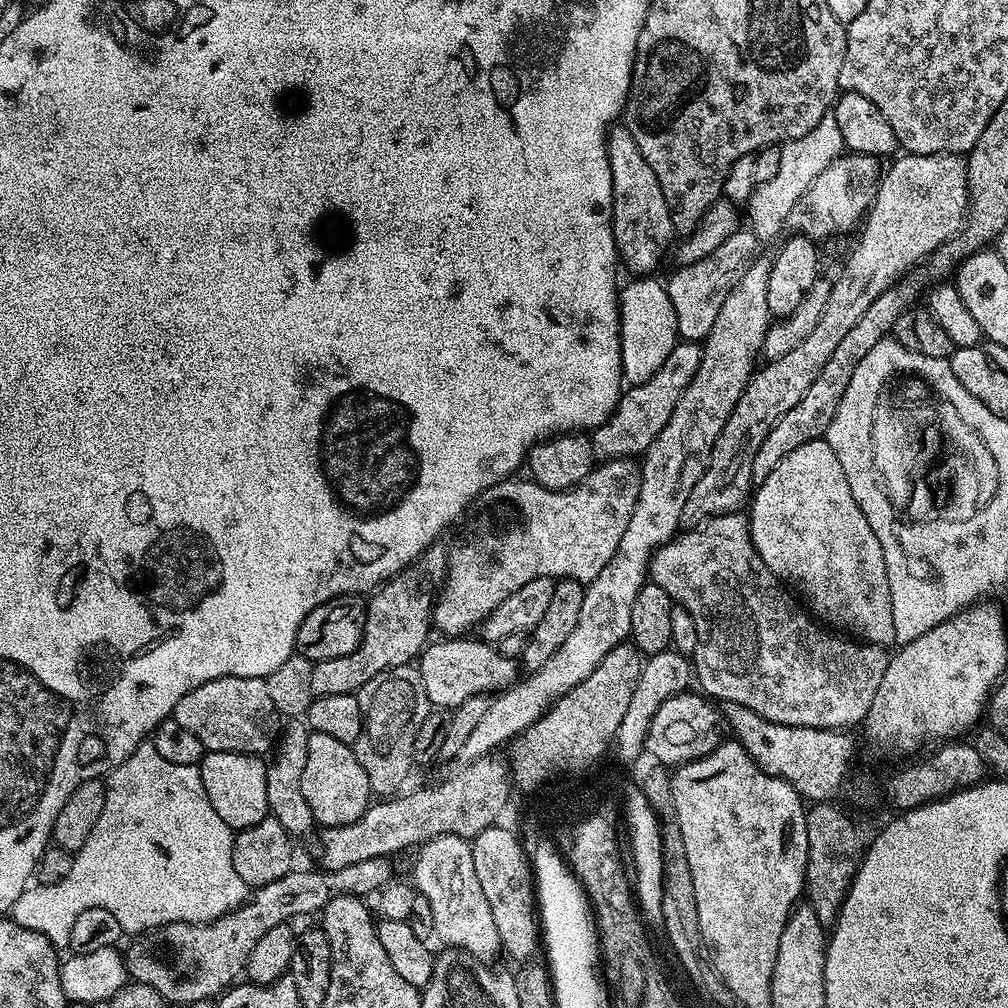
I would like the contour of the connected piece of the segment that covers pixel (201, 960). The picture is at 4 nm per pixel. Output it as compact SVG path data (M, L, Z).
M379 856L378 858L366 858L366 862L354 862L354 866L346 866L342 870L326 872L299 872L293 870L286 873L278 882L270 882L266 886L255 889L249 899L245 900L239 908L232 912L219 916L206 924L164 924L160 928L153 928L145 932L132 944L132 949L126 952L126 963L128 975L135 983L145 984L158 994L164 997L169 1005L188 1004L194 1006L199 1000L212 1000L219 997L225 990L233 987L236 975L245 971L250 950L254 948L254 942L266 934L266 930L274 930L274 926L287 924L295 921L295 916L308 916L311 912L319 913L324 905L334 896L358 896L368 898L368 895L375 893L384 887L389 880L393 879L394 872L390 865L389 857Z

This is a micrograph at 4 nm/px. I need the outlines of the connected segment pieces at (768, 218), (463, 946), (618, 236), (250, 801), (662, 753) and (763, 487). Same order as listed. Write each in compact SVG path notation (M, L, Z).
M832 114L824 116L822 122L818 122L818 126L810 130L810 134L802 134L802 138L794 138L781 147L782 162L778 165L778 174L774 174L770 182L757 184L746 201L746 220L747 223L748 220L752 223L749 224L750 231L756 235L757 241L772 240L781 229L785 229L790 210L794 210L798 198L806 194L810 182L814 182L814 178L818 178L818 174L822 174L822 170L826 170L830 162L845 155L845 152L842 130L838 130L838 122Z
M439 836L429 840L419 852L414 887L428 899L435 935L440 935L448 948L458 948L474 958L492 962L502 952L500 935L498 926L494 926L494 914L490 914L490 902L482 894L478 874L474 874L471 843L462 836Z
M616 126L608 134L608 161L610 162L610 178L612 179L612 233L616 243L619 259L629 268L632 274L652 274L664 260L668 252L668 243L674 237L672 215L666 206L666 198L662 198L662 186L658 186L658 178L646 158L638 150L638 142L623 126Z
M208 752L199 766L202 786L206 786L206 798L210 798L210 806L218 810L218 818L222 818L226 826L234 830L249 828L269 816L266 796L268 765L259 755L247 752Z
M685 690L666 698L666 702L658 706L658 714L654 714L650 722L650 730L644 743L647 755L652 755L657 765L679 766L692 760L701 760L725 739L726 728L717 705L709 702L703 695L700 696L695 696L692 690Z
M827 439L811 440L802 446L798 446L798 450L790 450L790 454L786 454L782 458L782 462L778 462L778 466L774 466L774 470L770 470L770 476L766 478L766 482L762 482L755 489L754 495L750 500L750 508L751 504L752 516L750 515L750 531L752 541L762 558L762 562L766 562L769 570L785 585L791 586L801 597L804 595L808 599L809 605L807 604L807 607L825 625L831 626L836 630L843 630L845 633L851 634L853 637L859 638L861 641L869 644L879 644L881 646L889 646L888 644L892 646L896 644L894 610L892 609L892 599L890 598L890 582L886 574L884 551L874 534L874 530L870 530L870 522L866 522L866 514L862 514L858 502L854 502L854 494L850 494L850 482L846 482L846 470L842 470L842 462L838 462L838 454L834 454L834 450L830 450Z

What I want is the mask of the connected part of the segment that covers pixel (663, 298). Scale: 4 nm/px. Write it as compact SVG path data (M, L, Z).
M650 276L634 278L630 284L621 287L617 303L618 366L625 385L632 387L648 381L670 350L678 343L676 315L665 285Z

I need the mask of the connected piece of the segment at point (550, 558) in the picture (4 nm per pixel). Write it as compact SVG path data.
M625 458L623 460L606 460L597 463L593 467L592 472L587 476L582 483L576 485L575 488L567 489L563 492L551 492L549 488L544 488L536 483L531 478L525 480L516 480L517 478L509 478L507 480L500 480L494 486L490 486L482 493L481 496L476 497L475 507L493 508L496 511L496 516L500 520L508 520L505 524L499 524L496 520L488 520L485 524L480 524L477 528L472 528L465 534L464 540L460 540L448 552L448 560L446 559L446 571L444 574L443 585L434 601L432 609L431 623L436 624L441 628L443 635L448 638L460 638L468 632L472 627L483 625L485 618L491 614L493 609L502 606L502 602L514 594L514 590L520 590L522 586L526 586L526 582L530 582L539 576L550 576L553 578L568 577L573 580L580 581L581 584L587 586L591 584L594 578L598 578L598 574L602 574L602 570L606 566L606 562L610 562L612 555L618 550L618 542L622 542L622 534L626 534L626 526L630 526L630 514L634 514L634 506L636 499L640 493L640 469L631 459Z

